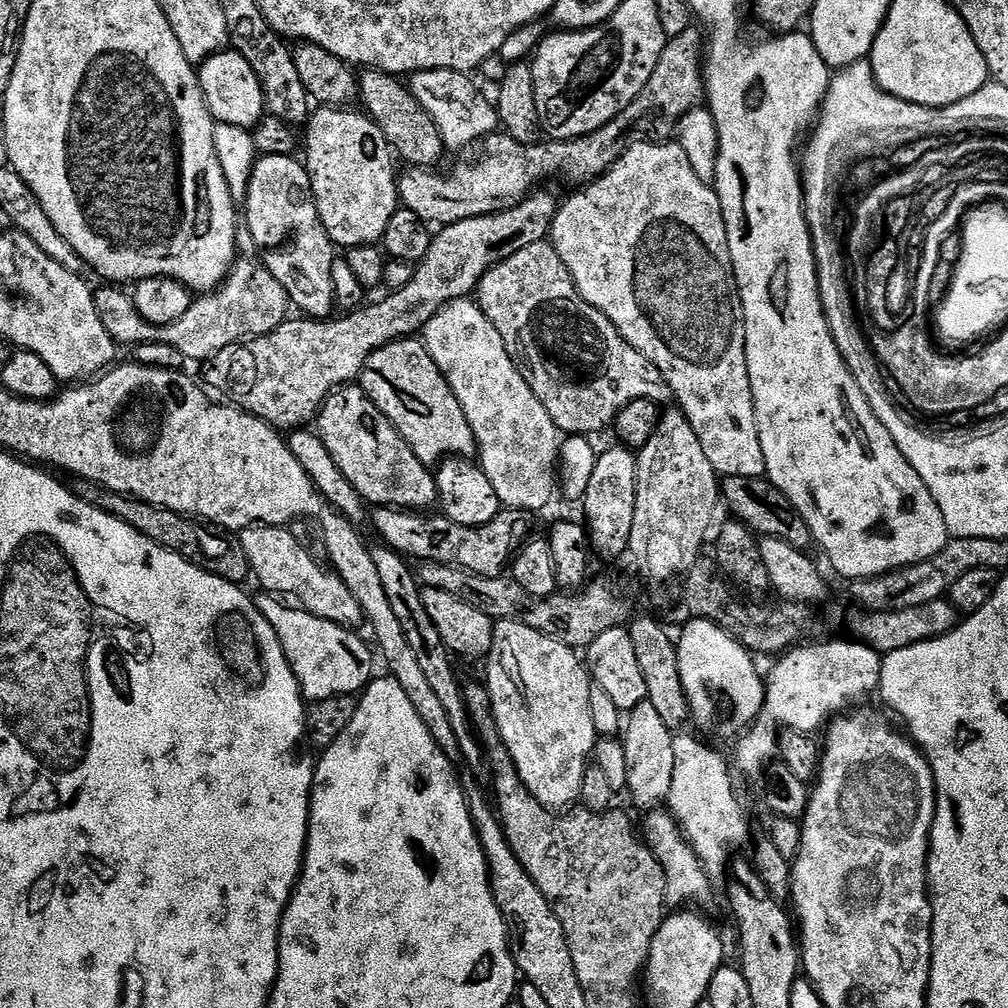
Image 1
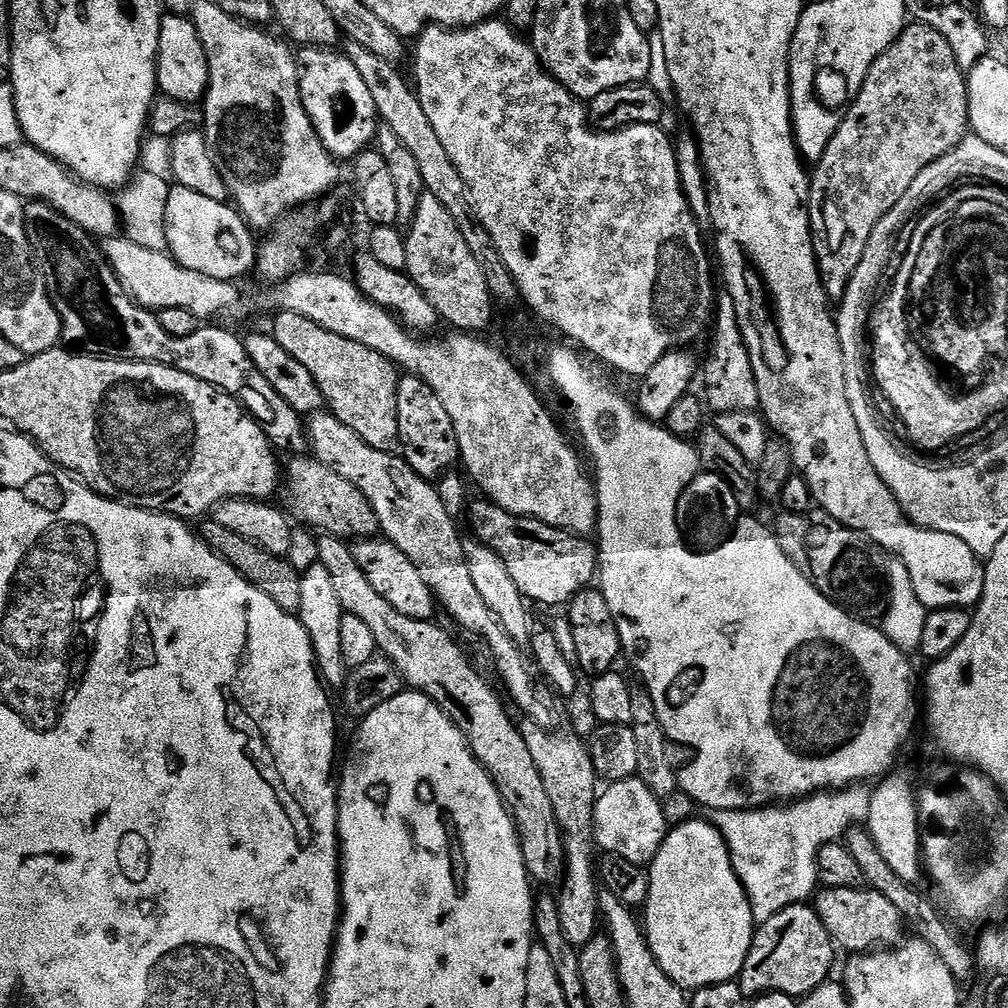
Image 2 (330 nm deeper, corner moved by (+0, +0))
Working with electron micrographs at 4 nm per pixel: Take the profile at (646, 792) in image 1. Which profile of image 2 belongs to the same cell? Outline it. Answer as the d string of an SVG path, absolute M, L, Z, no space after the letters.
M638 778L614 781L604 789L597 795L592 815L595 847L601 853L624 858L634 865L651 865L670 831L663 803Z

